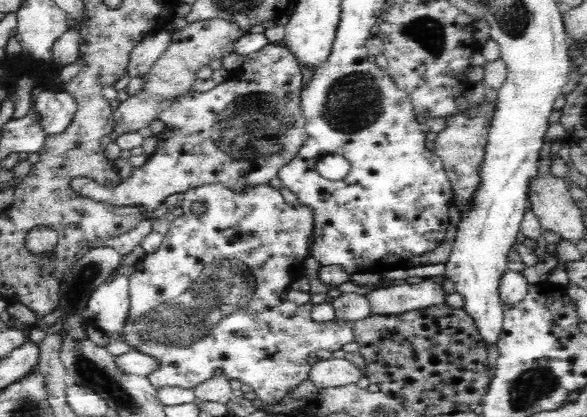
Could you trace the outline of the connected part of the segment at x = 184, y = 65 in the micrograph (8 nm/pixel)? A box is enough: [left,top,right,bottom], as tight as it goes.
[114,18,244,135]

